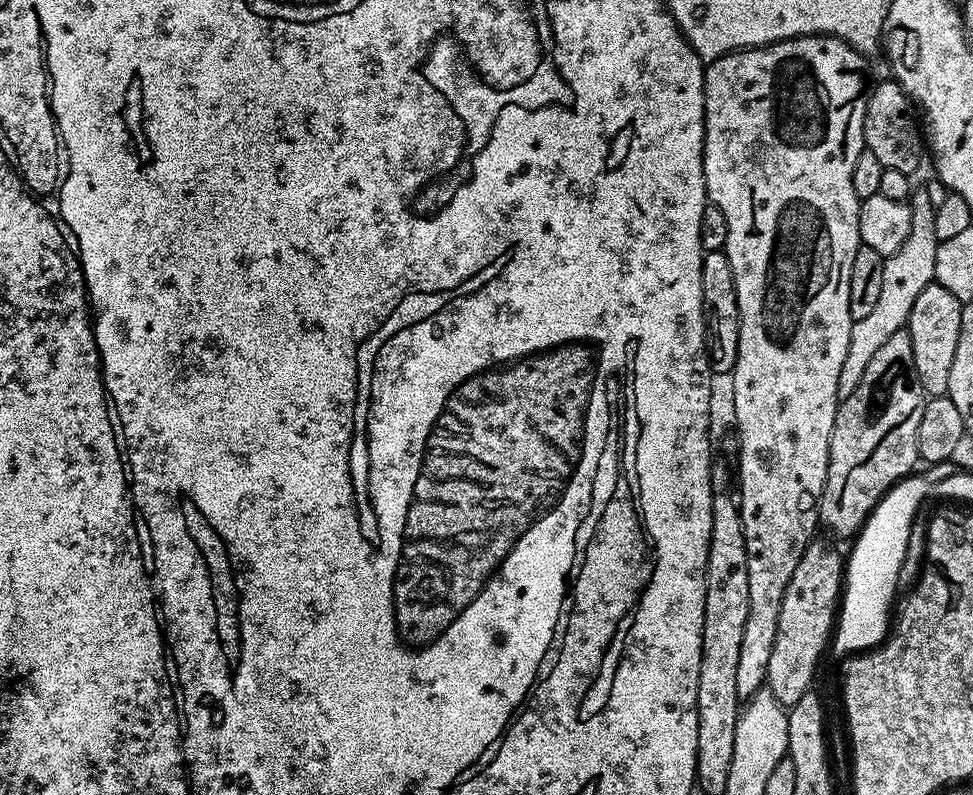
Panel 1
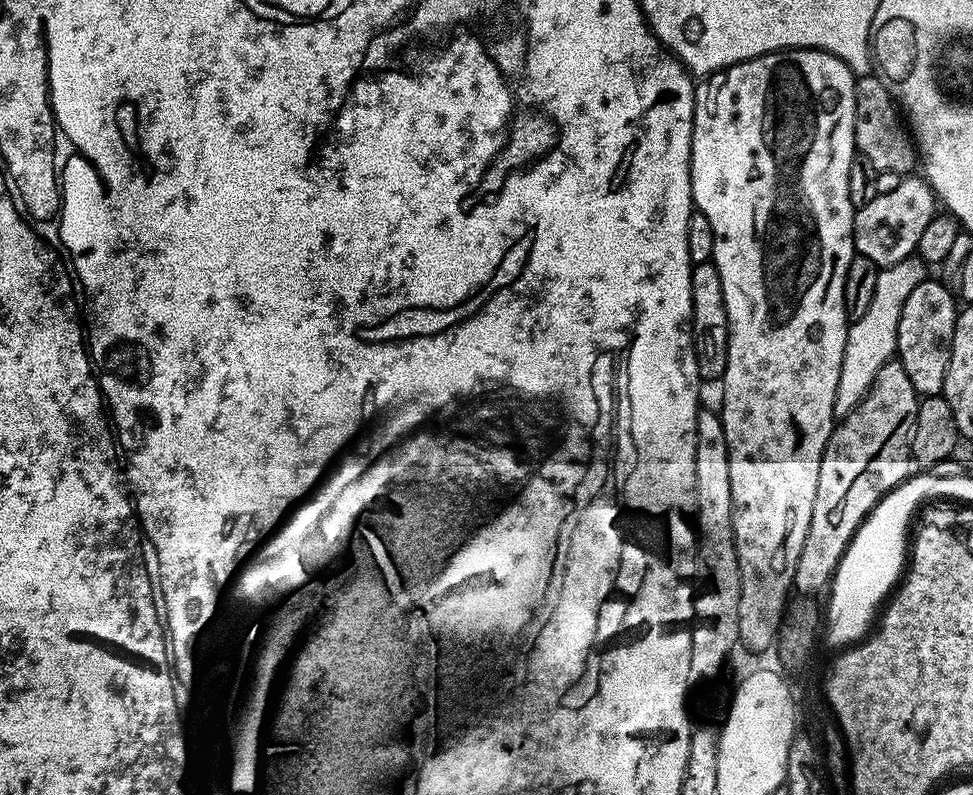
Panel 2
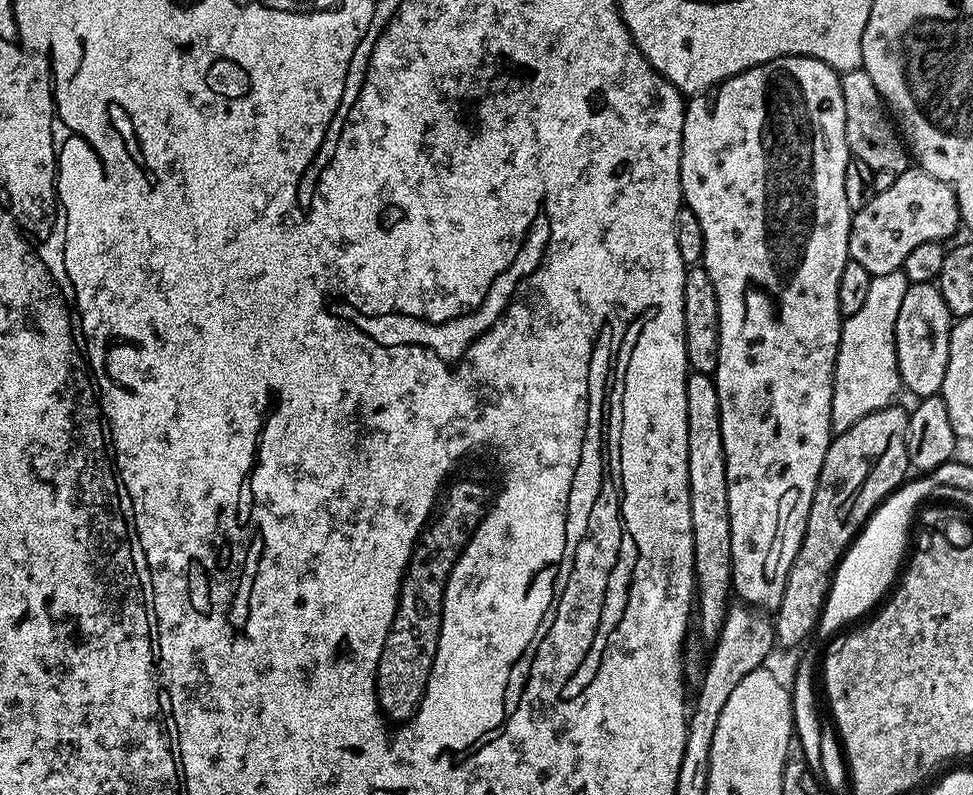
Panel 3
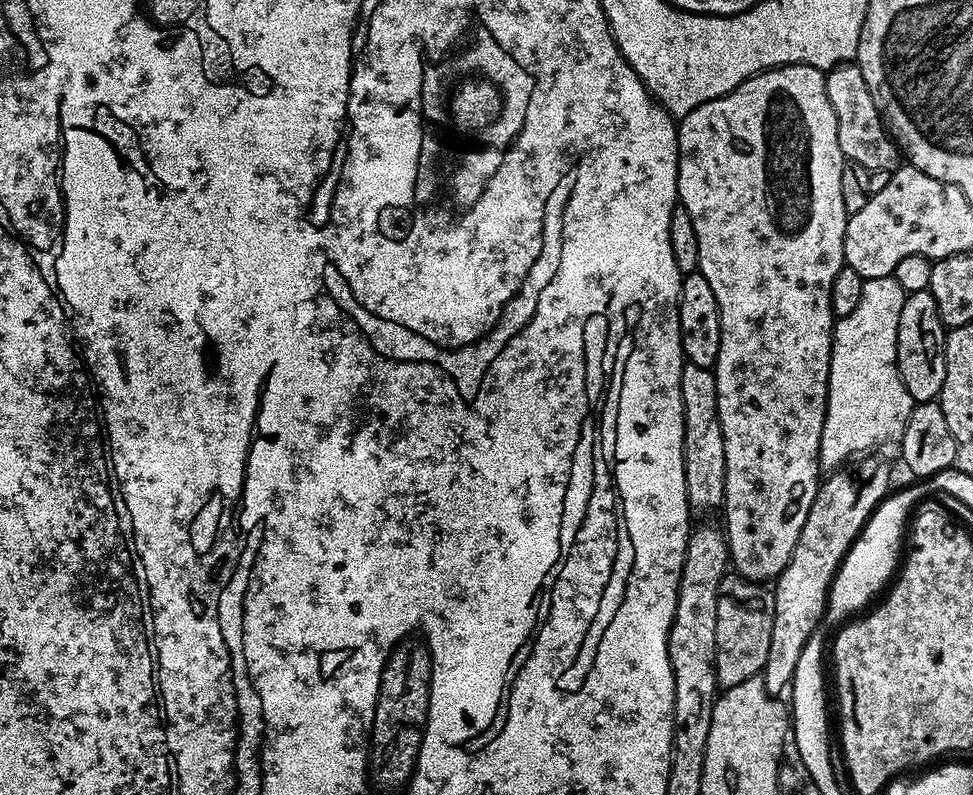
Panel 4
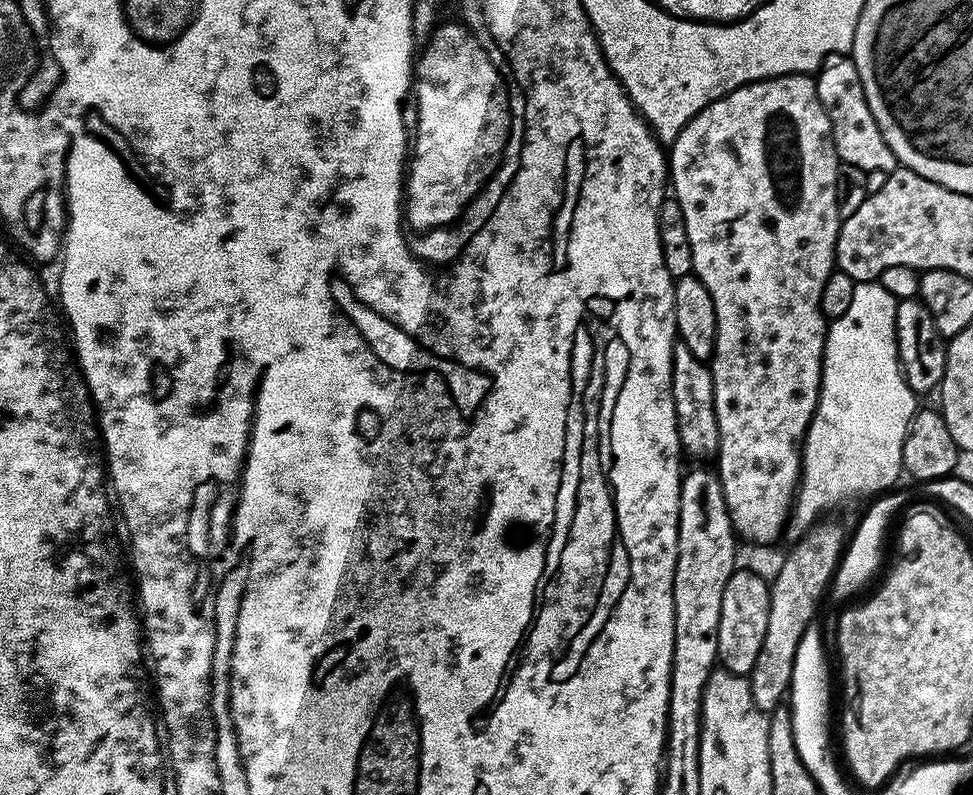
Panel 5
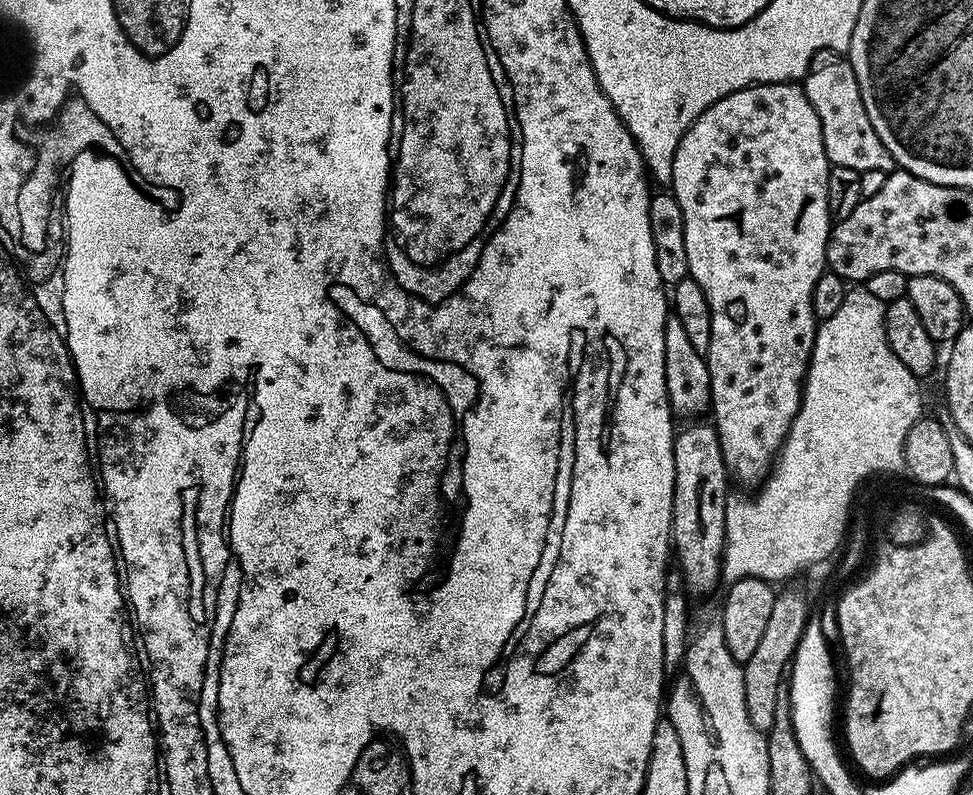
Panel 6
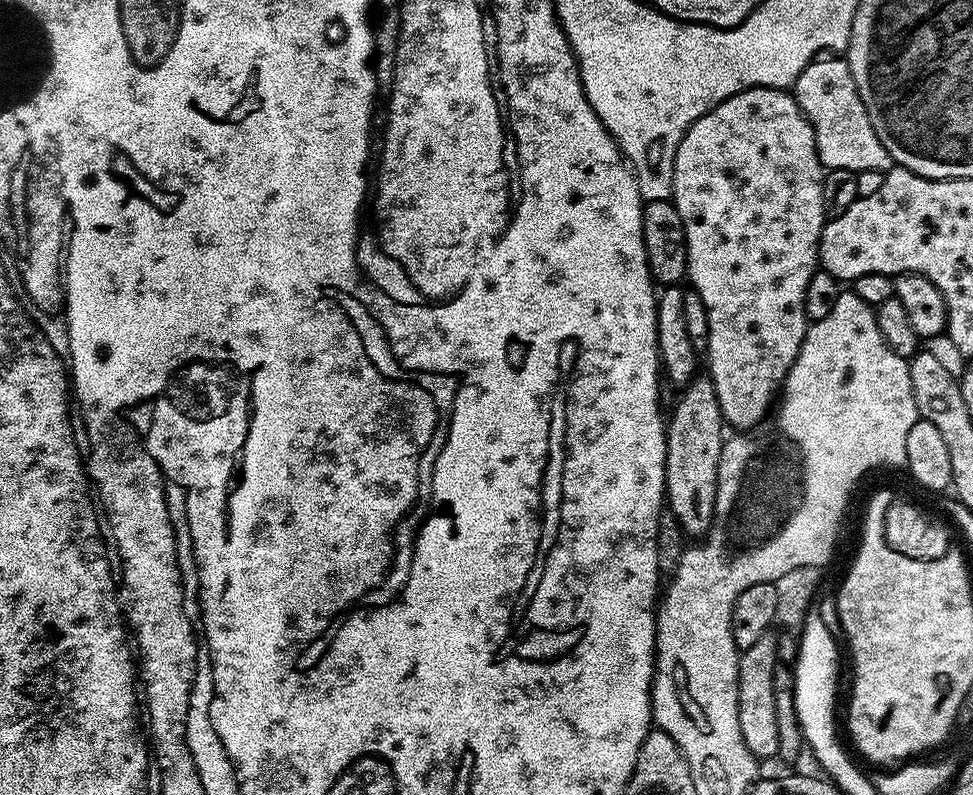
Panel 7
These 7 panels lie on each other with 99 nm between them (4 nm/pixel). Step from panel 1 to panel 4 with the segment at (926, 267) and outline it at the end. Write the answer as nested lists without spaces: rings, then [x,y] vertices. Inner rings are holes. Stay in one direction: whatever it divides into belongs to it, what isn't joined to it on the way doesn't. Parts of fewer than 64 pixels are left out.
[[[891,275],[870,278],[862,286],[858,306],[851,314],[835,321],[828,375],[828,409],[820,443],[821,469],[835,470],[847,465],[853,458],[879,449],[876,448],[879,444],[899,441],[904,432],[914,407],[896,365],[898,318],[905,295],[902,286],[898,286]]]

